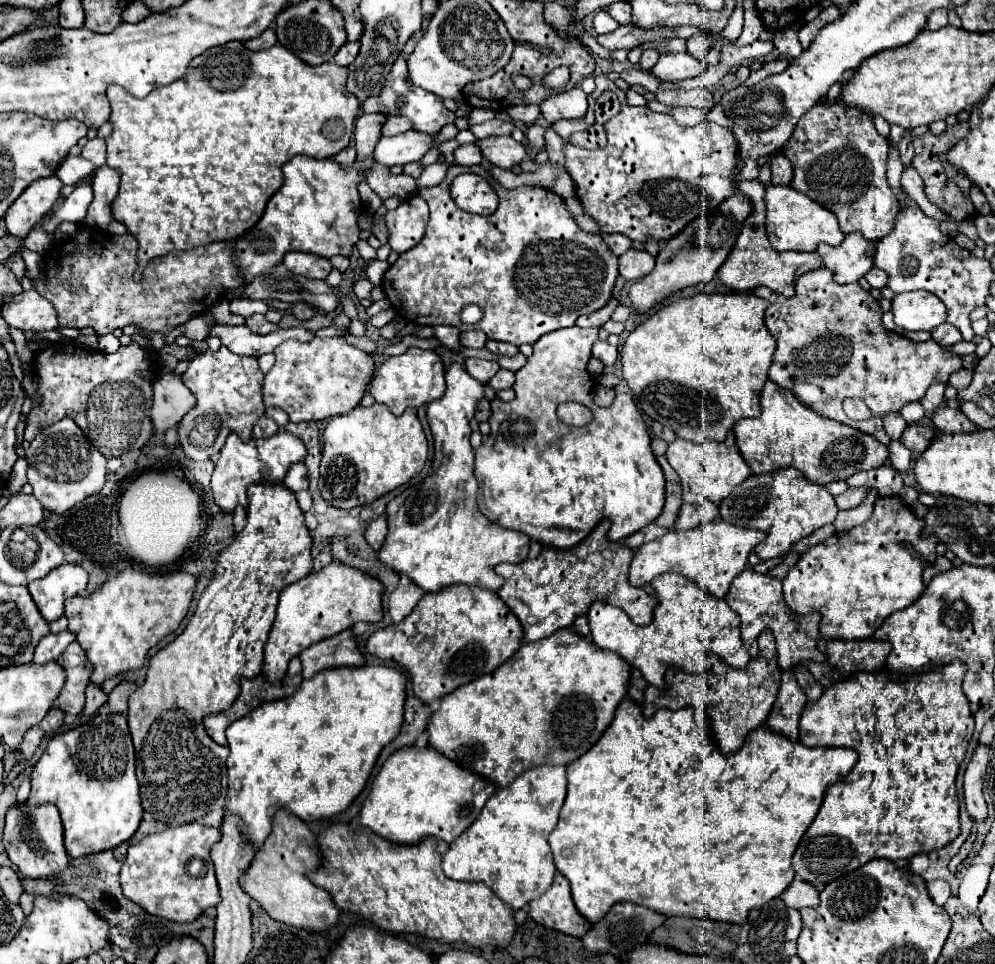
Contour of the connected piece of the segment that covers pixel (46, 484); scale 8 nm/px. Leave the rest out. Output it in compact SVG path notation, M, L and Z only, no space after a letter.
M62 419L42 429L26 449L26 461L28 483L34 489L32 495L42 503L44 509L58 515L98 493L106 481L106 457L88 443L88 439L82 435L82 429L72 419Z

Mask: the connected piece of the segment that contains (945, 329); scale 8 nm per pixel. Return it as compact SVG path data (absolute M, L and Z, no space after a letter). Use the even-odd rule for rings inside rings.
M942 323L942 325L938 325L936 329L932 329L932 339L934 339L938 345L942 345L942 347L952 347L952 345L956 345L958 341L962 341L960 331L958 331L954 325L950 325L950 323Z

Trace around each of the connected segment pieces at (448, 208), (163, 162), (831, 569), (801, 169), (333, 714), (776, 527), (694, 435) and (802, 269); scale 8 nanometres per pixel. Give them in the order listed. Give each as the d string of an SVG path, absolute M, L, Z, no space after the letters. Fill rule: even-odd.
M450 165L448 167L448 173L446 173L446 179L440 183L440 185L434 185L434 187L424 187L424 189L418 189L418 195L428 203L430 207L430 221L426 225L426 233L424 233L424 239L412 247L410 251L404 251L400 253L398 261L394 265L390 265L390 269L384 273L382 277L382 291L384 295L388 297L388 301L392 303L394 311L406 319L406 321L412 321L414 325L430 325L430 327L436 327L436 325L454 325L462 331L466 329L482 329L486 333L488 339L494 339L494 341L506 341L506 343L512 343L516 347L520 347L522 343L534 343L538 341L542 335L550 333L550 331L556 331L556 329L562 329L562 327L572 327L576 323L576 319L580 315L586 315L586 313L592 313L592 311L598 311L602 309L610 297L612 297L612 287L614 287L614 281L618 277L618 257L608 249L608 245L602 241L600 235L592 235L592 233L586 233L582 231L576 221L572 219L572 215L568 213L566 209L566 203L562 197L558 197L554 191L548 191L548 189L542 189L542 187L516 187L516 189L504 189L498 181L494 181L494 177L482 167L482 165L474 165L474 167L462 167L462 165ZM462 173L476 173L476 175L482 175L486 179L490 179L492 187L496 189L498 197L500 197L500 207L496 209L496 213L484 217L484 215L474 215L474 213L468 213L468 211L462 211L450 197L450 183L456 175L462 175ZM466 305L478 305L482 309L482 319L476 323L476 325L466 325L462 323L460 319L460 311L466 307Z
M240 41L226 43L222 47L212 47L208 53L196 57L188 69L188 73L174 81L172 85L158 87L144 99L138 99L130 93L126 93L124 87L120 85L110 85L108 87L108 99L112 105L112 115L110 121L114 123L112 135L106 139L108 143L108 165L114 169L120 169L122 179L120 179L120 193L112 203L112 217L120 223L126 225L126 229L136 237L140 243L138 251L138 263L148 265L154 257L166 255L170 251L180 251L180 249L192 249L198 245L208 245L214 241L230 241L242 237L248 229L252 229L260 217L264 215L268 199L282 187L282 165L288 163L296 155L310 155L316 159L328 159L340 153L344 147L350 145L352 133L354 133L354 121L358 117L358 99L348 89L346 89L346 77L348 69L338 67L336 63L324 63L318 67L304 65L304 61L296 59L294 53L288 53L282 45L274 45L272 49L264 51L250 51L244 47Z
M878 497L874 503L874 513L868 521L862 525L836 533L822 541L820 545L814 545L806 549L798 563L790 569L790 573L784 577L784 599L786 605L794 613L820 613L820 633L824 639L840 637L840 639L870 639L874 631L884 623L884 619L900 609L906 609L912 605L924 591L922 583L922 571L928 565L928 561L936 559L936 543L938 539L934 535L922 539L920 533L924 531L924 521L918 519L910 507L904 503L902 497ZM904 541L914 547L914 551L920 557L914 557L904 547Z
M844 101L834 105L814 105L796 125L784 155L794 165L792 187L830 209L844 233L860 231L866 239L878 241L892 233L898 215L898 201L886 179L888 141L882 137L872 117L848 117Z
M364 665L364 667L332 667L332 669L324 669L320 673L316 673L312 679L302 681L300 689L286 699L276 699L276 701L268 701L260 707L256 707L252 713L248 713L246 717L234 721L228 729L226 729L226 737L228 737L228 747L230 747L230 755L228 755L228 779L230 779L230 791L228 791L228 803L226 803L226 811L236 813L242 817L244 821L244 829L248 833L248 839L254 847L260 847L264 843L264 839L270 835L270 827L272 827L272 817L278 809L288 809L292 811L296 817L300 817L302 821L309 824L314 821L327 820L344 811L364 789L374 763L380 755L380 751L384 749L384 745L388 745L398 733L400 733L400 725L404 721L404 703L406 703L406 675L398 669L386 667L386 665Z
M792 467L776 469L774 473L752 475L720 503L720 517L724 521L766 533L766 539L756 547L756 553L764 561L790 551L796 541L808 537L812 531L828 523L834 523L836 513L838 507L828 489L824 485L806 481L806 477Z
M700 293L696 297L688 297L688 299L678 299L670 305L664 305L662 309L658 309L652 317L648 317L644 323L640 323L626 339L626 343L620 349L620 361L622 361L622 373L626 383L630 385L630 389L634 391L634 395L638 397L638 403L642 407L642 411L652 419L658 421L666 427L670 427L678 437L682 439L690 439L690 441L724 441L726 433L734 427L736 421L744 419L744 417L758 417L760 415L760 391L768 379L768 367L772 363L772 353L776 349L774 337L768 333L766 325L764 325L764 311L768 309L768 301L756 297L754 293Z
M754 179L754 181L740 181L738 189L752 199L754 211L744 221L744 227L738 235L738 241L736 241L732 253L728 255L724 265L718 269L718 279L734 291L752 291L752 289L764 285L764 287L770 287L784 297L792 297L798 277L808 273L808 271L820 269L822 267L822 257L816 251L812 251L812 253L796 253L796 251L780 253L780 251L772 249L772 245L768 241L768 235L766 235L766 227L764 227L764 219L766 219L764 189L766 187L758 179Z

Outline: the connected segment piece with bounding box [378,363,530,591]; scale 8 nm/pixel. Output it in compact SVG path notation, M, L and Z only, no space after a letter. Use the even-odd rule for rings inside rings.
M452 363L446 371L446 393L428 405L428 423L434 437L434 461L430 475L418 483L396 495L388 507L388 535L378 553L378 559L394 569L396 573L408 575L418 587L424 591L440 591L448 585L464 583L476 585L482 589L498 591L502 587L502 577L496 575L494 567L498 563L520 563L528 557L530 537L520 531L504 529L492 521L488 521L476 503L478 497L478 483L474 477L474 449L470 447L470 425L468 419L474 417L476 403L484 397L482 383L476 381L462 369L460 365Z

